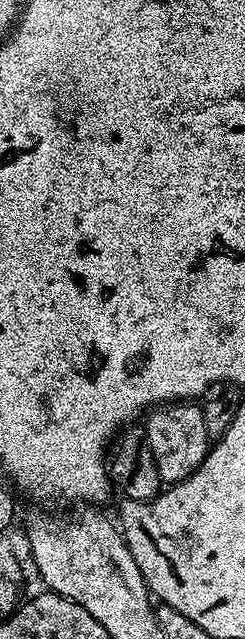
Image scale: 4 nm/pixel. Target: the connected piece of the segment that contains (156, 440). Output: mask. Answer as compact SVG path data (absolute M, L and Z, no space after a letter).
M190 400L171 402L151 409L145 418L146 442L150 445L150 451L156 460L156 472L160 472L163 483L183 482L192 476L192 472L200 468L212 445L207 429L204 428L201 405Z

